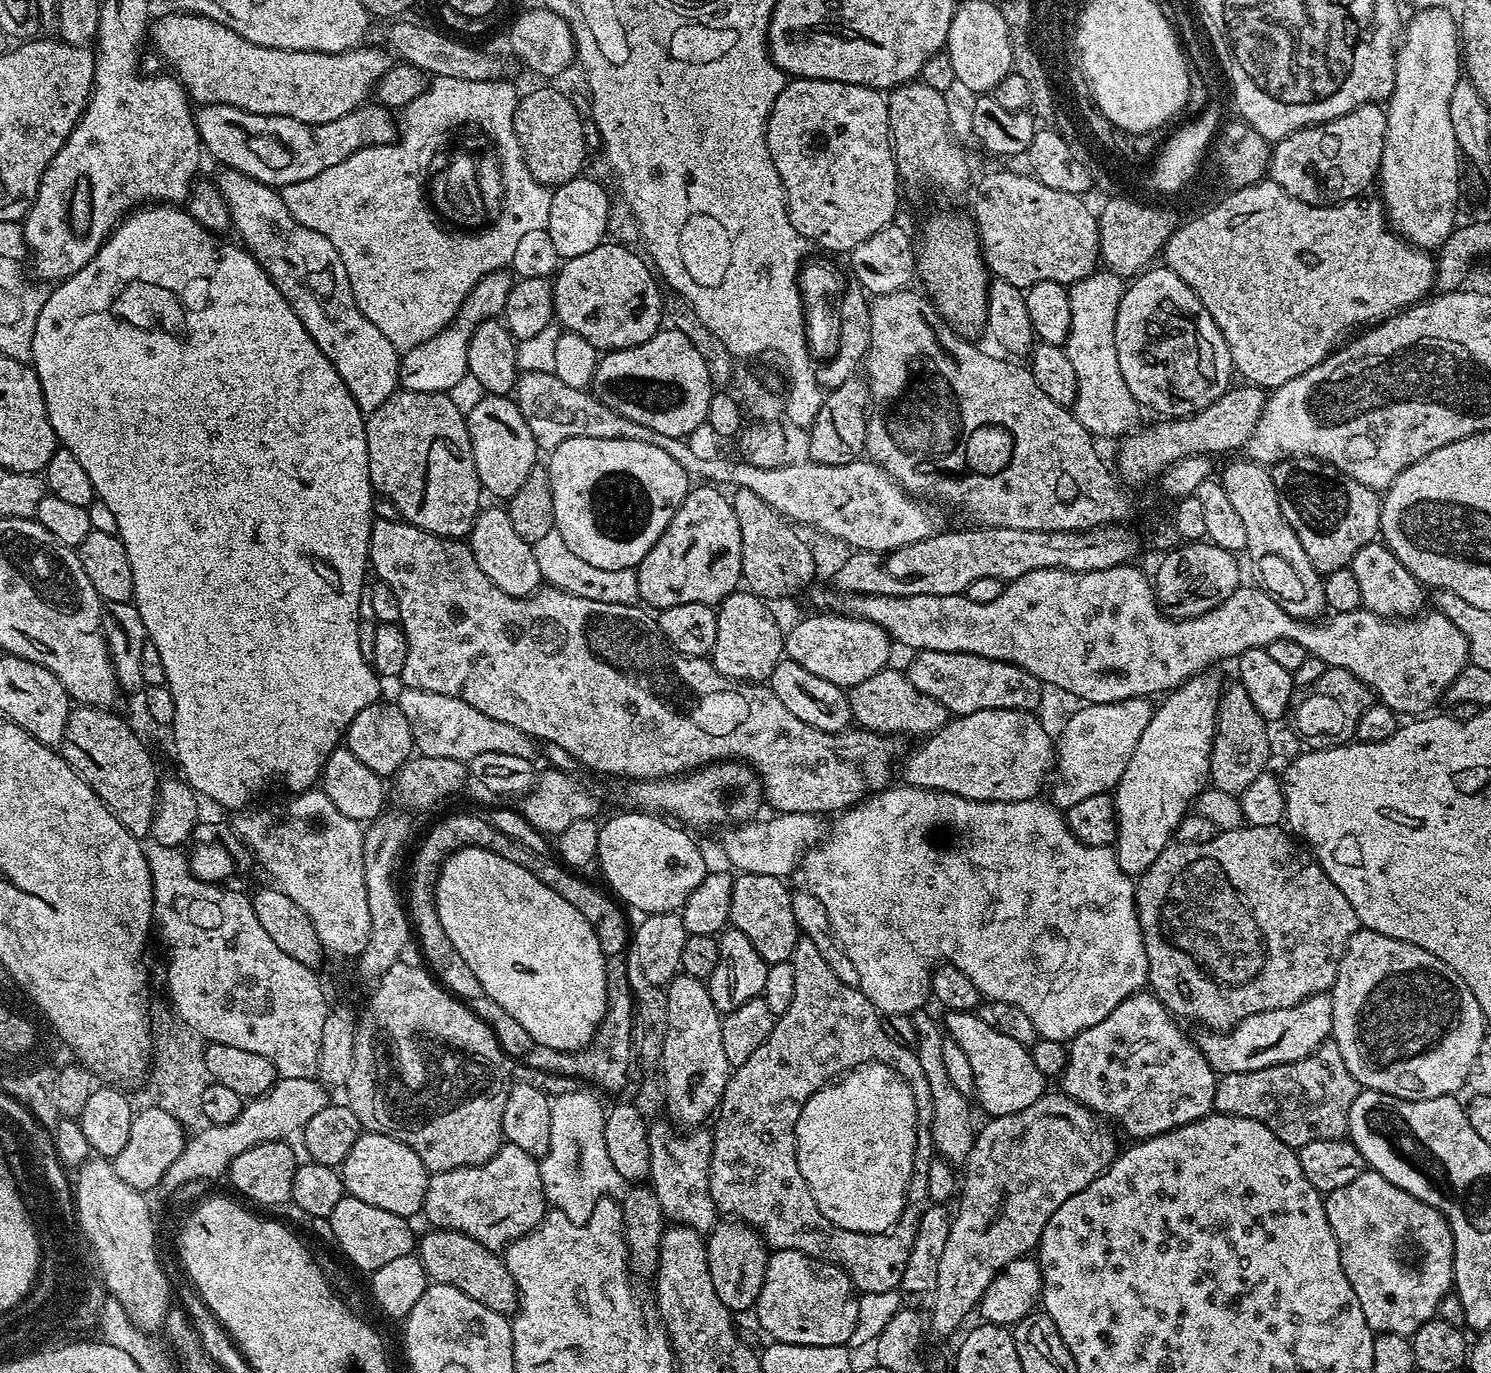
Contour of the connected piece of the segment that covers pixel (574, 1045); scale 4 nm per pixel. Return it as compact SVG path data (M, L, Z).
M457 848L441 863L435 890L438 922L442 922L442 930L446 938L450 938L454 950L458 950L462 958L466 958L466 966L474 970L474 978L482 982L484 995L494 998L494 1002L498 1002L502 1010L508 1011L525 1028L528 1040L532 1044L550 1046L554 1050L567 1052L586 1047L592 1040L597 1026L602 1022L603 1015L607 1013L606 970L604 969L606 957L590 922L586 922L586 918L582 918L582 914L578 914L578 910L570 906L570 902L566 902L562 894L554 894L554 890L550 890L546 882L538 882L536 875L526 870L526 866L518 866L518 862L510 862L510 858L502 858L502 854L481 848Z

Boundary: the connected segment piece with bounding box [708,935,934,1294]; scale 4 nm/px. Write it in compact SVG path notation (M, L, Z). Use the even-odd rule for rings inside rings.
M801 935L794 946L791 961L794 970L794 998L790 1006L775 1017L768 1040L758 1046L746 1062L734 1068L729 1075L728 1085L720 1099L715 1113L716 1128L712 1134L712 1161L710 1178L710 1198L714 1198L717 1213L728 1218L741 1220L761 1236L765 1245L772 1250L798 1250L810 1258L818 1258L827 1264L838 1266L852 1283L857 1293L894 1291L900 1288L908 1259L914 1250L914 1238L918 1222L930 1201L926 1190L926 1174L930 1174L930 1162L934 1158L932 1146L932 1103L930 1085L926 1083L926 1070L918 1062L915 1051L900 1046L883 1030L881 1013L867 1000L863 992L846 986L830 970L830 965L822 959L818 946L810 938ZM882 1063L893 1068L908 1084L913 1092L917 1108L916 1153L913 1156L913 1172L909 1180L907 1200L901 1216L891 1229L882 1233L851 1232L840 1229L818 1210L814 1195L810 1192L796 1157L795 1124L802 1113L803 1104L824 1085L833 1083L837 1078L860 1065Z

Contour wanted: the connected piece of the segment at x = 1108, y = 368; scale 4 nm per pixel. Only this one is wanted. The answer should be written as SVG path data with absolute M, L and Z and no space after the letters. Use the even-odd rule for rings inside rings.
M1097 270L1068 288L1070 334L1066 351L1078 378L1074 415L1096 438L1123 437L1137 427L1136 415L1142 412L1134 394L1130 394L1130 386L1126 386L1122 378L1122 370L1118 370L1118 350L1114 346L1114 322L1118 318L1118 306L1125 287L1121 277L1107 270Z

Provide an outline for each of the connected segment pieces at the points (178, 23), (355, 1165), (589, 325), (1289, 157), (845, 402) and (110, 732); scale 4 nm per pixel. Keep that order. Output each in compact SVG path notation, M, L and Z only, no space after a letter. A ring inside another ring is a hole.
M172 10L169 13L169 16L162 17L157 24L151 25L150 40L156 43L154 48L161 61L165 65L172 64L171 71L178 77L189 97L200 106L229 104L254 114L298 118L298 122L307 124L334 122L334 118L342 118L353 112L355 108L361 107L369 99L382 74L386 74L390 67L389 53L383 47L380 49L361 46L351 48L348 52L282 50L270 46L258 46L242 38L222 22L216 22L205 16L193 16L190 12L179 10Z
M361 1131L358 1142L354 1142L350 1154L346 1154L342 1175L347 1195L370 1202L370 1206L378 1206L378 1210L390 1210L390 1214L412 1218L424 1207L430 1173L410 1146L389 1136Z
M603 242L592 252L581 257L570 257L560 265L560 273L554 276L553 310L561 329L581 335L599 350L615 350L638 346L641 340L650 339L658 331L658 296L656 300L656 280L649 261L642 258L639 251L631 252L620 244Z
M1363 104L1350 110L1350 114L1342 114L1333 120L1327 120L1324 124L1311 124L1308 128L1303 128L1286 138L1277 140L1270 152L1267 175L1278 186L1282 186L1282 190L1286 190L1286 194L1307 204L1321 203L1322 198L1320 198L1318 184L1320 176L1326 180L1324 188L1332 195L1329 197L1335 198L1337 201L1359 197L1361 194L1367 193L1364 191L1371 184L1373 187L1380 171L1387 117L1387 111L1380 104Z
M853 378L825 395L822 406L807 429L807 459L822 466L842 466L865 455L868 446L868 413L870 397L868 382L864 378Z
M76 706L68 713L68 721L66 722L66 730L64 731L64 738L62 741L62 755L65 762L76 771L81 778L90 786L90 790L94 790L94 794L98 794L98 798L102 798L102 802L120 821L122 826L126 826L126 830L130 830L130 834L137 838L144 838L152 831L152 823L156 817L156 789L158 787L158 775L156 776L156 764L152 761L152 756L148 753L146 745L140 741L140 736L123 720L120 716L115 716L115 711L102 708L99 706Z

